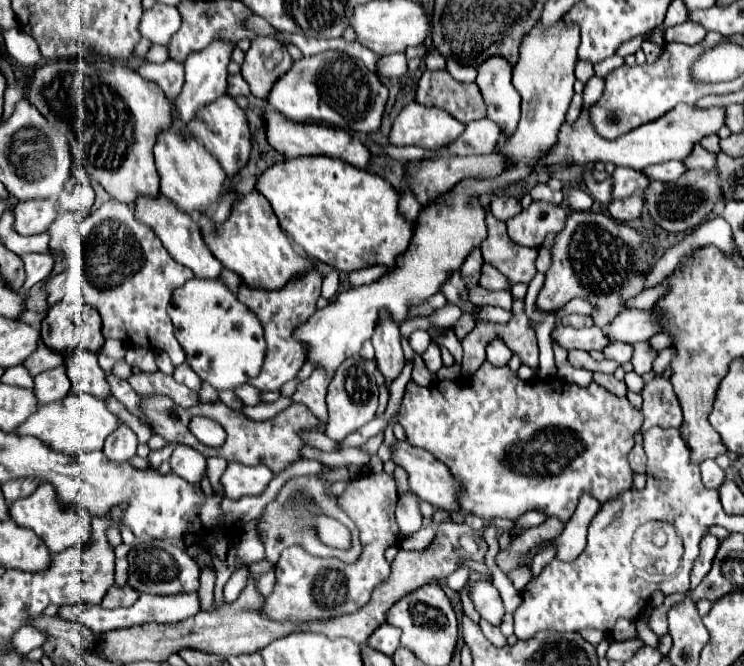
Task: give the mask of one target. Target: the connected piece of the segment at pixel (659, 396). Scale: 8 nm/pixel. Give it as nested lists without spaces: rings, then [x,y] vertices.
[[[655,376],[651,382],[647,382],[641,390],[643,396],[643,430],[649,430],[651,426],[661,428],[679,428],[683,422],[679,400],[673,392],[673,386],[667,378]]]

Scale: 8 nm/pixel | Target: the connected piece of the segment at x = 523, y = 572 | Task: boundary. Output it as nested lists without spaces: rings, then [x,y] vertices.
[[[522,567],[508,573],[508,577],[512,580],[514,587],[522,592],[523,588],[532,580],[532,572],[529,567]]]

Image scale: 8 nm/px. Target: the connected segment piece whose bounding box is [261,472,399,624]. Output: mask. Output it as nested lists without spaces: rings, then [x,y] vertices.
[[[363,474],[345,488],[339,496],[339,506],[347,512],[347,516],[359,528],[359,540],[363,546],[361,556],[353,564],[345,564],[337,558],[317,558],[311,556],[301,546],[289,546],[281,552],[281,558],[275,566],[277,582],[275,590],[267,596],[261,612],[265,618],[275,622],[293,622],[305,624],[313,620],[329,620],[345,614],[353,614],[363,608],[375,584],[381,584],[389,578],[391,566],[385,560],[385,550],[399,542],[399,528],[395,522],[395,502],[397,488],[393,476],[379,474]]]

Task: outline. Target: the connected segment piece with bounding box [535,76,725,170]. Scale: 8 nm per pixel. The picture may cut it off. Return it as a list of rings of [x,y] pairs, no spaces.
[[[593,76],[583,92],[583,108],[579,118],[573,124],[563,124],[559,130],[557,142],[547,150],[547,154],[543,154],[543,158],[539,162],[535,162],[535,170],[541,166],[557,166],[557,164],[577,164],[577,166],[589,166],[595,162],[613,162],[615,166],[627,166],[627,168],[635,168],[635,170],[643,170],[651,164],[661,164],[667,160],[683,160],[693,146],[709,134],[717,134],[717,130],[725,124],[725,112],[723,108],[709,108],[709,110],[695,110],[687,104],[679,104],[675,106],[671,112],[667,112],[665,116],[657,118],[655,122],[647,122],[643,126],[637,126],[635,130],[615,138],[615,140],[607,140],[601,138],[591,120],[589,120],[589,108],[595,104],[595,98],[599,98],[603,94],[603,86],[605,80],[601,76]]]

